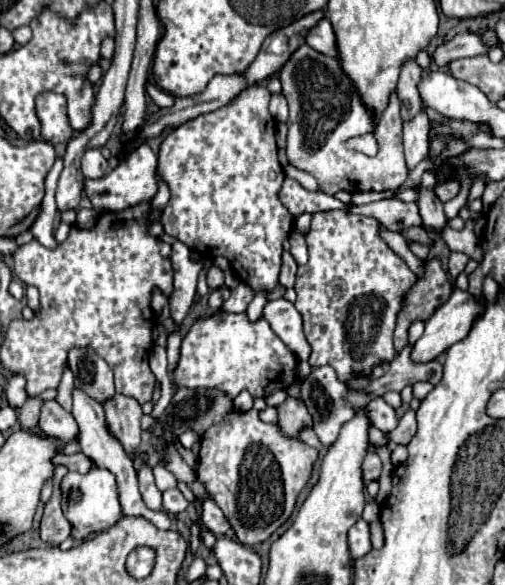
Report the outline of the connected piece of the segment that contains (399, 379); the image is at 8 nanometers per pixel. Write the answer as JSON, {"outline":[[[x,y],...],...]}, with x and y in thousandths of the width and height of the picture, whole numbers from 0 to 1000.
{"outline":[[[808,590],[796,597],[796,603],[764,624],[764,638],[752,648],[733,651],[717,665],[689,665],[685,685],[693,696],[713,699],[733,682],[756,679],[768,668],[796,668],[804,658],[820,658],[828,651],[851,651],[855,658],[871,655],[875,641],[875,624],[867,617],[848,617],[848,621],[820,621],[808,607]]]}

